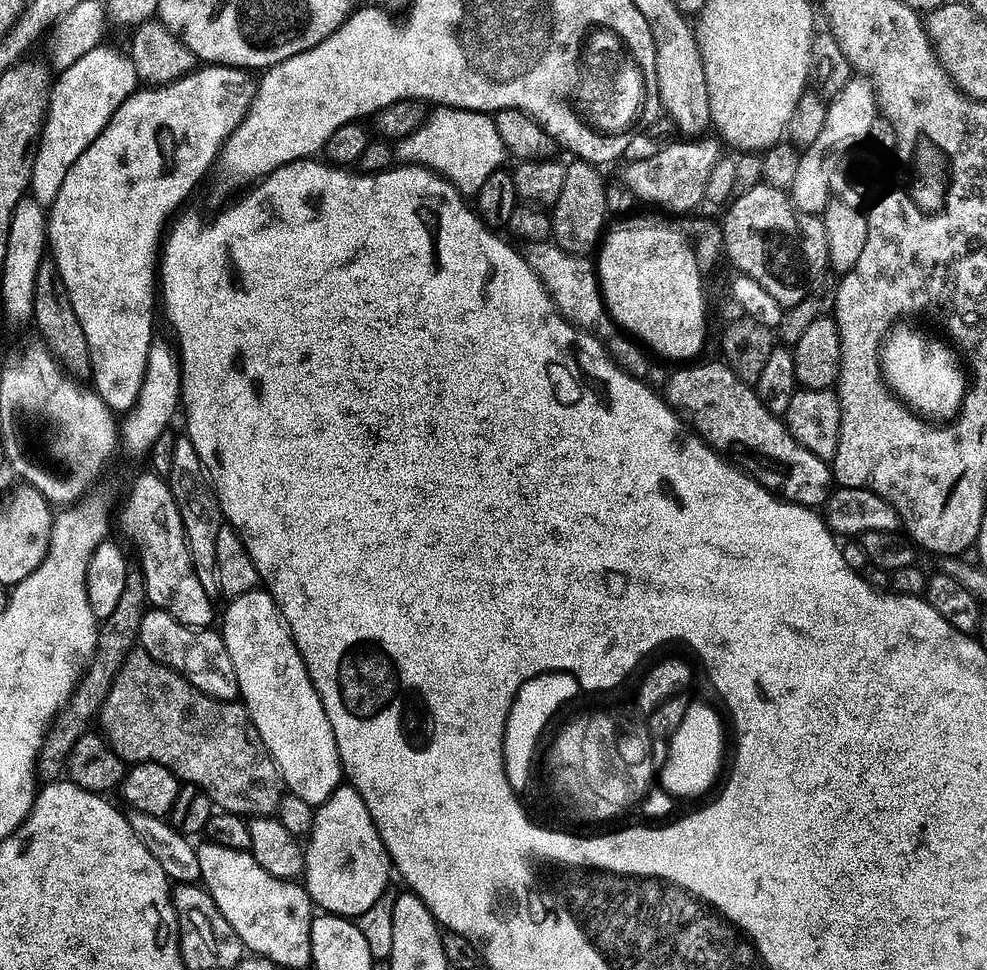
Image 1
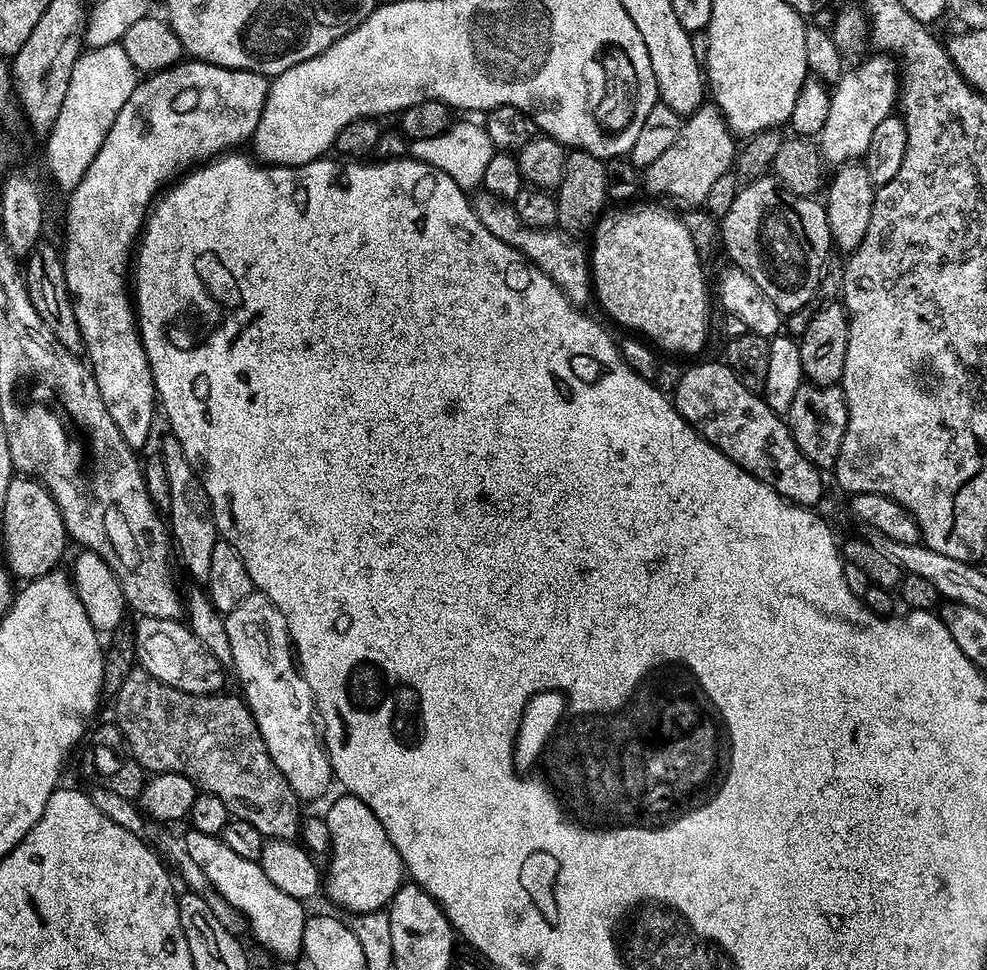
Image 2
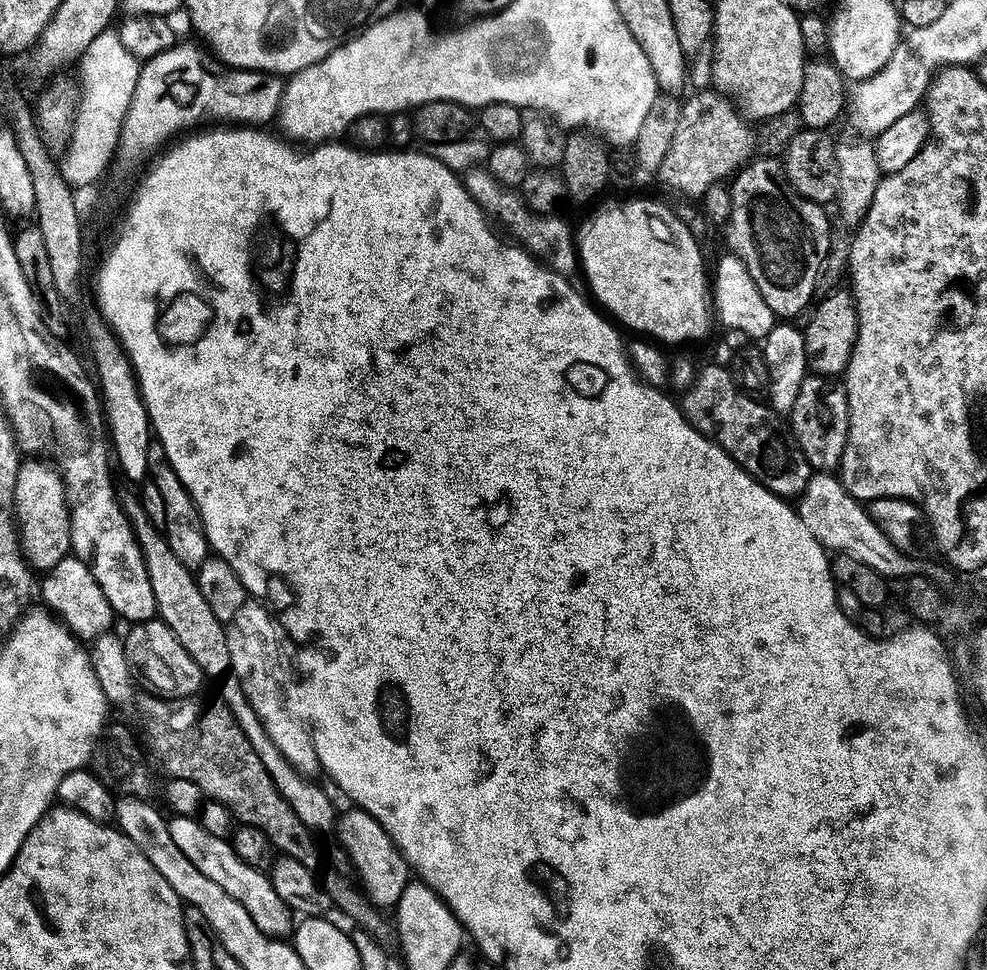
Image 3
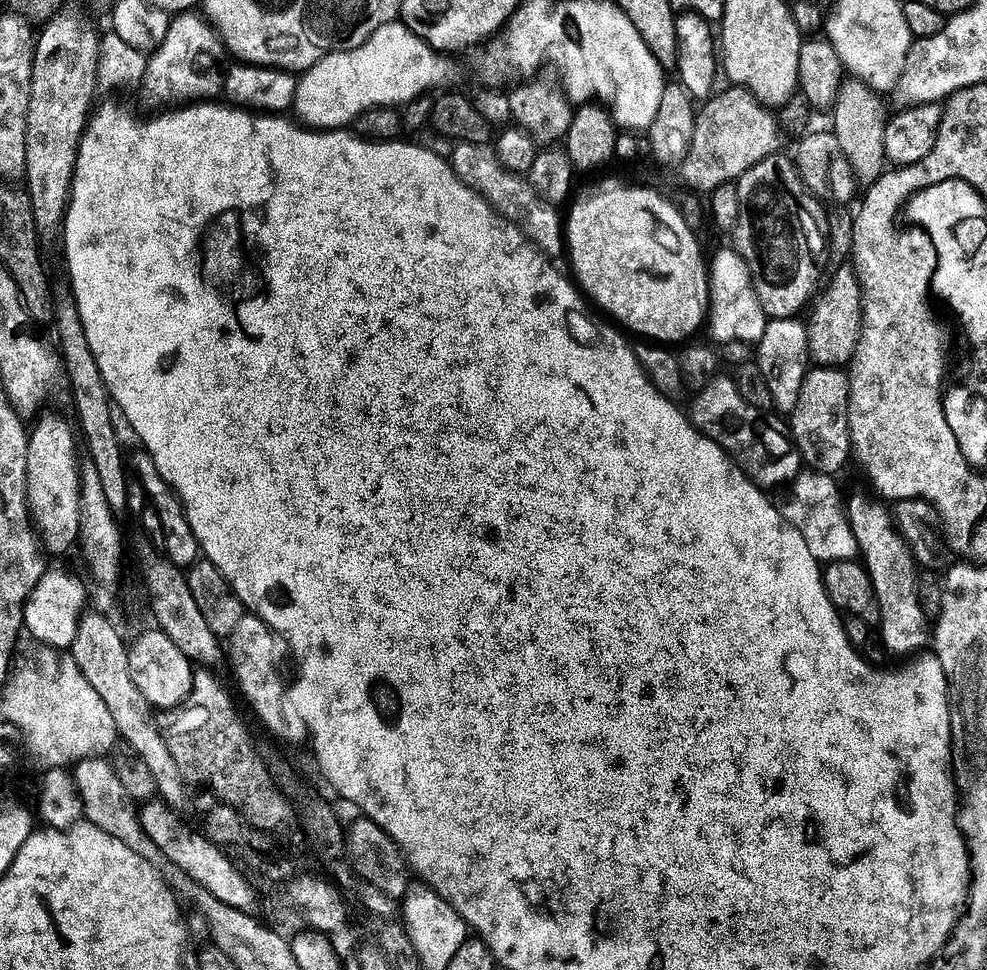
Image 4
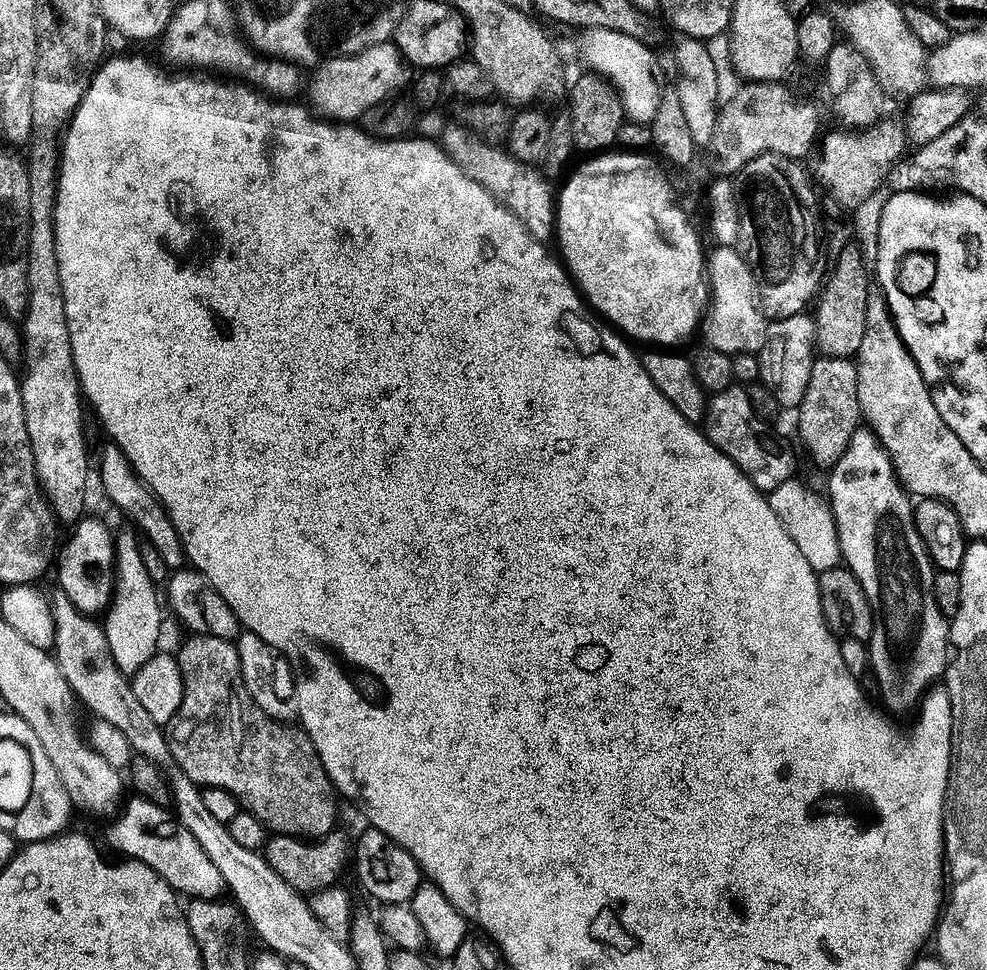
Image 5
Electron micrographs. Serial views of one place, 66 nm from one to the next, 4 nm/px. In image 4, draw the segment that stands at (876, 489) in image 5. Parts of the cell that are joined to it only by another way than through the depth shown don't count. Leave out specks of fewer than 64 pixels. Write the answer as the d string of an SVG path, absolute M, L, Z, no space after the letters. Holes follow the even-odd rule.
M871 495L868 496L849 499L846 507L848 521L862 553L862 564L873 580L874 594L877 595L878 606L881 607L878 632L884 639L886 651L893 652L896 656L912 658L923 653L927 649L924 647L927 644L929 647L930 644L930 616L924 612L919 598L922 576L907 542L896 529L889 505Z

